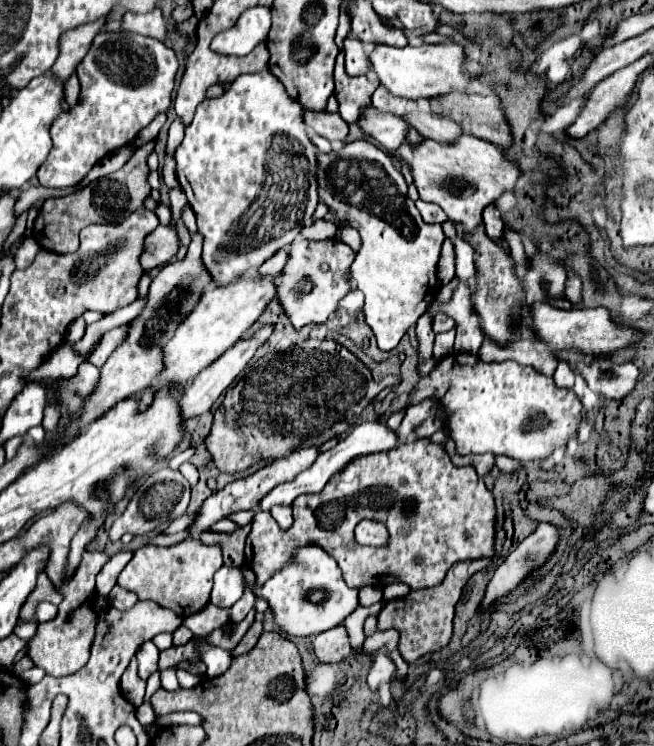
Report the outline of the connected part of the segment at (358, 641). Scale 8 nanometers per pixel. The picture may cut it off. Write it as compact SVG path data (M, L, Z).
M376 603L376 605L372 605L372 607L356 607L356 609L342 621L342 625L344 625L346 631L348 631L348 637L350 637L350 645L352 645L352 647L362 647L362 643L364 643L364 639L366 639L366 637L364 637L364 631L362 631L364 619L366 619L368 615L378 615L380 609L382 609L380 603Z

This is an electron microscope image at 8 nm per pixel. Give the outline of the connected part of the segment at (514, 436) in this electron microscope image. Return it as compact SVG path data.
M450 353L438 361L438 365L418 379L414 389L408 395L406 405L418 405L424 399L432 399L438 407L446 409L446 433L456 443L458 455L468 453L492 453L492 455L506 455L516 461L538 461L548 457L558 445L560 439L570 439L578 433L582 423L582 403L570 389L558 389L552 377L546 377L532 367L524 367L516 361L502 361L502 363L484 363L478 355L466 353Z

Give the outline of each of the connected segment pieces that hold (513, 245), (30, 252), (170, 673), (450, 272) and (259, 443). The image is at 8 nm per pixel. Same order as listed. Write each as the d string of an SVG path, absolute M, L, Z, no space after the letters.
M505 226L504 235L510 248L510 254L515 261L516 266L519 268L527 268L529 262L524 251L520 234Z
M28 237L28 239L24 239L16 251L16 268L25 269L29 267L34 261L40 248L40 245L36 242L36 239L34 239L34 237Z
M164 669L164 671L160 671L160 685L162 685L164 689L168 689L168 691L178 689L180 685L178 685L178 679L176 679L176 671L174 671L174 669Z
M446 238L442 245L437 274L441 285L448 284L455 276L454 245L451 240Z
M306 339L304 343L294 345L288 351L278 351L274 345L272 349L262 345L252 357L250 365L238 375L236 385L226 391L222 405L214 413L212 429L206 435L204 445L206 451L212 455L218 471L236 473L252 467L262 459L286 457L304 445L316 445L344 435L356 423L362 409L374 401L374 395L378 395L378 391L374 391L370 371L364 367L362 361L358 361L336 341Z

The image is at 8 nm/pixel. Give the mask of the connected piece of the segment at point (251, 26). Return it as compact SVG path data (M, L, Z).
M252 7L244 11L238 23L222 31L212 41L212 51L222 55L246 55L250 53L260 41L266 41L270 31L270 9L268 7Z

